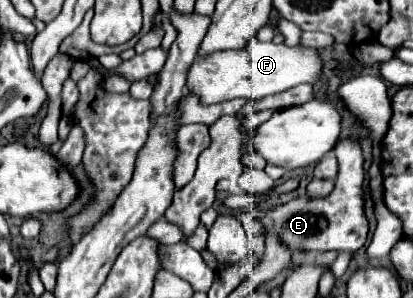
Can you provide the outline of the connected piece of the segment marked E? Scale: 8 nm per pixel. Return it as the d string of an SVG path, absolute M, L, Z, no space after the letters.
M342 139L334 153L340 163L338 181L334 191L324 199L308 199L308 197L296 197L290 203L274 207L270 213L266 213L264 221L272 223L278 237L290 247L290 249L304 249L304 251L328 251L328 249L340 249L340 251L354 251L348 247L356 247L356 251L366 243L368 237L368 219L364 215L364 201L362 201L362 149L352 139Z

